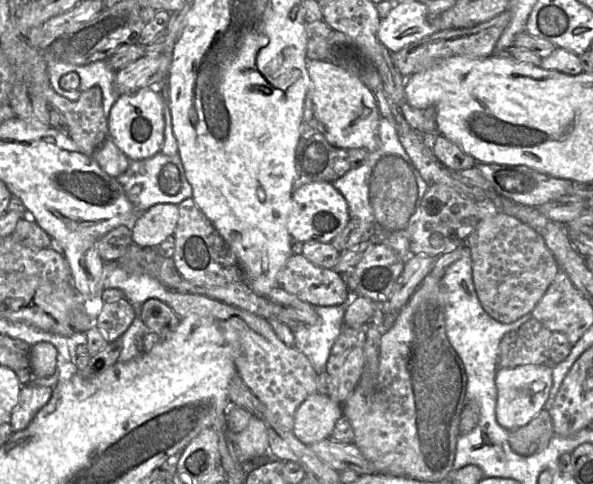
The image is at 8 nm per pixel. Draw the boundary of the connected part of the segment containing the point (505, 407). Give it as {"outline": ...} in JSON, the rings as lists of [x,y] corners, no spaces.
{"outline":[[[529,364],[513,368],[498,368],[495,384],[497,387],[496,419],[508,431],[529,423],[545,409],[552,387],[552,367],[547,364]]]}

